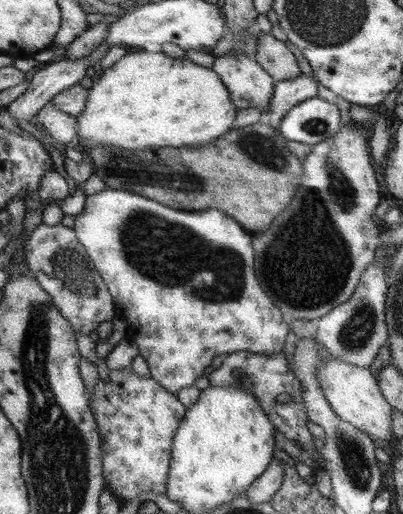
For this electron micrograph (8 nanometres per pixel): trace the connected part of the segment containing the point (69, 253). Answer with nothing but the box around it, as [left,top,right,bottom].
[23,222,115,335]

